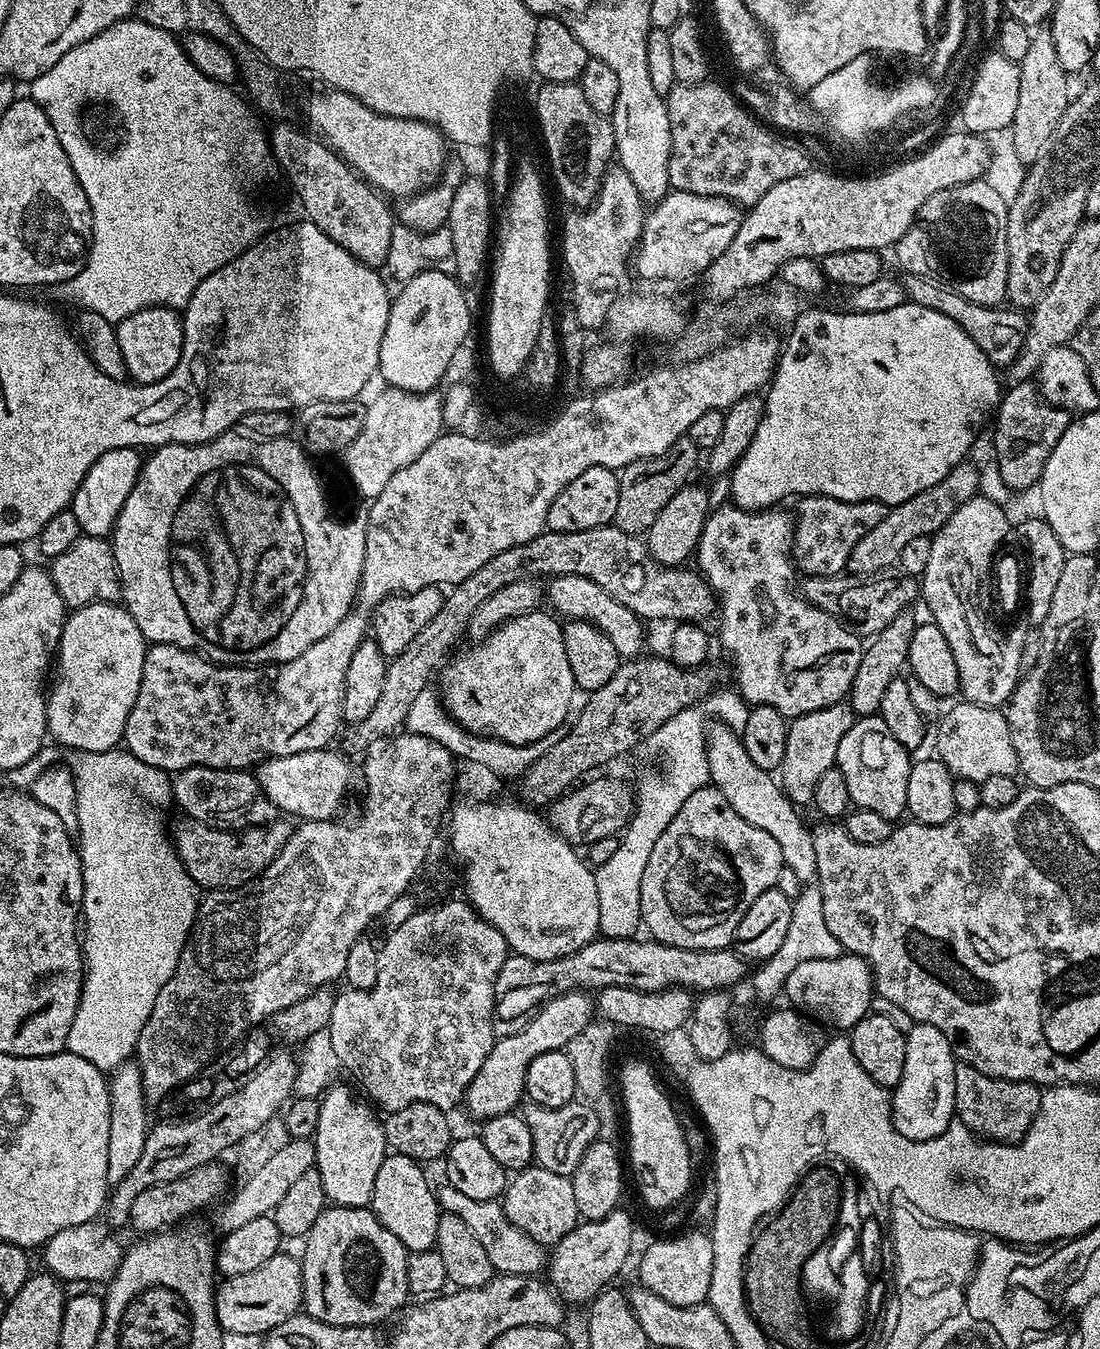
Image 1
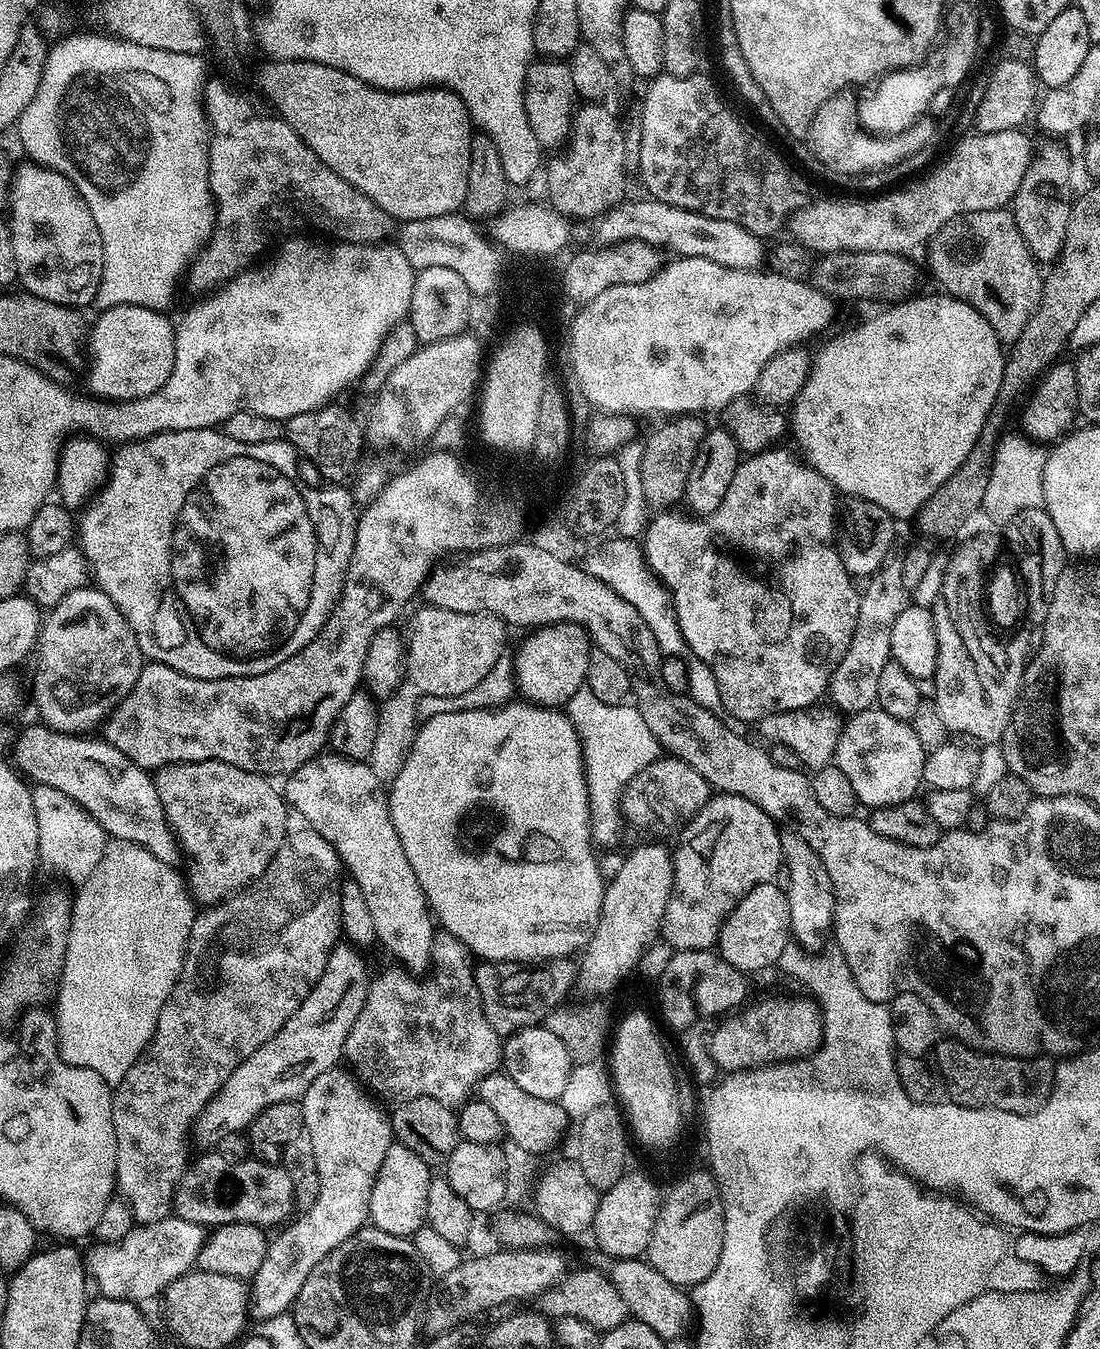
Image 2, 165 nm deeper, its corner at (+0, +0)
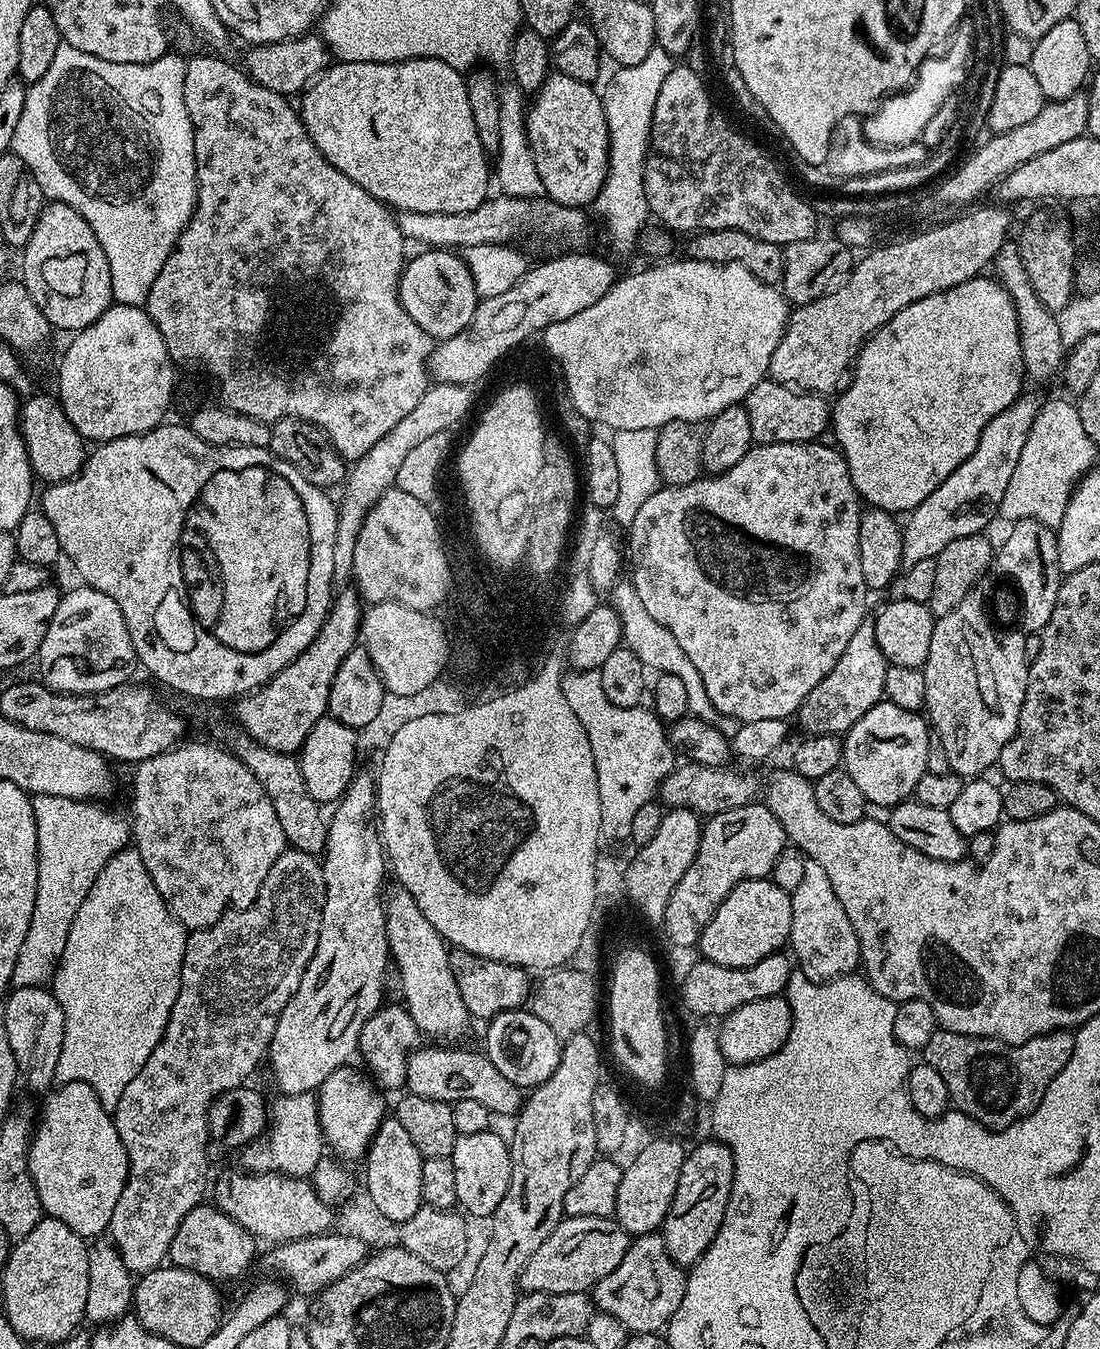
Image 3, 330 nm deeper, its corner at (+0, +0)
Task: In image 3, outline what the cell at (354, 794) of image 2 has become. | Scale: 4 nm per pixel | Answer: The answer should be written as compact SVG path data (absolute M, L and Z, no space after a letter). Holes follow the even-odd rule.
M401 886L394 888L392 893L387 893L384 902L384 917L386 918L388 950L394 966L400 971L400 992L403 1003L425 1037L437 1036L440 1039L437 1041L440 1042L456 1042L452 1040L458 1039L467 1030L470 1017L462 1002L462 994L458 994L458 982L454 982L454 974L450 974L449 945L444 937L438 934L438 930L430 926L426 914L418 910L418 902L414 902L414 898L407 889Z

